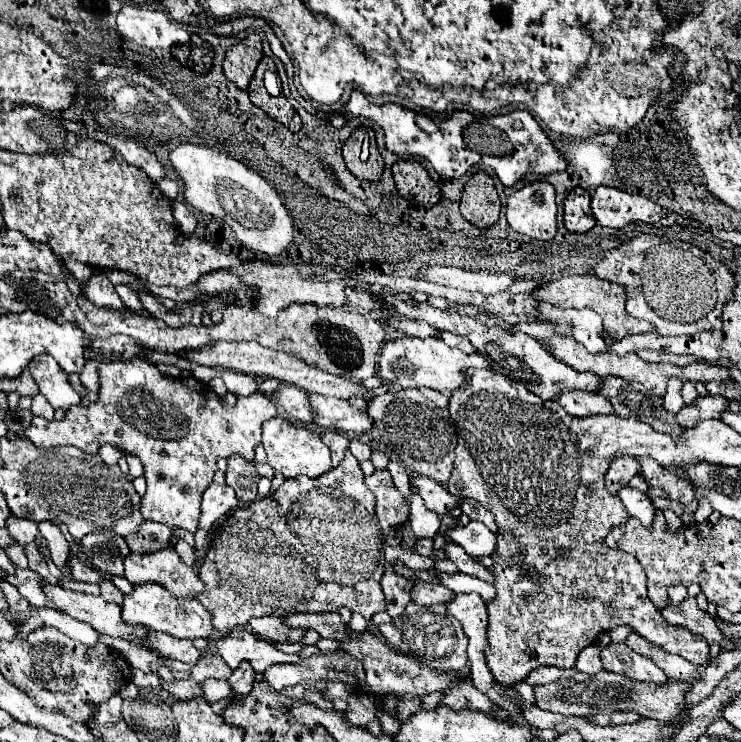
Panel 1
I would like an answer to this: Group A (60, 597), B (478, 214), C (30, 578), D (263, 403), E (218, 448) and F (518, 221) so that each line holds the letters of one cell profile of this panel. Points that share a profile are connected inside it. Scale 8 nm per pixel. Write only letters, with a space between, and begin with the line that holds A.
A
B
C
D E
F

